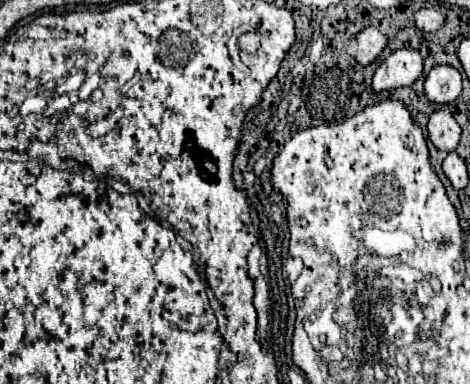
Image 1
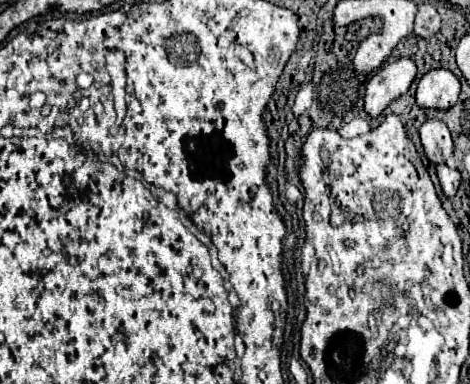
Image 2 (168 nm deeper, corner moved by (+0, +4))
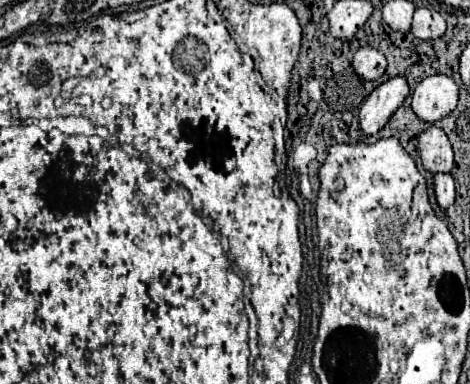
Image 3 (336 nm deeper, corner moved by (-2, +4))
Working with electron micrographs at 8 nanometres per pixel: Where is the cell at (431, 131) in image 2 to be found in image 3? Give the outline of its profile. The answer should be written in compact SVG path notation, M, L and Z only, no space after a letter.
M430 125L420 137L418 137L418 151L422 157L422 167L430 173L450 173L454 167L454 153L452 145L446 137L446 133Z

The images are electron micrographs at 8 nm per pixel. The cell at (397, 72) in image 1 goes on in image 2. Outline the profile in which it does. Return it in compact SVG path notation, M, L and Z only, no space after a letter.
M410 57L386 61L368 81L364 109L370 117L378 117L390 101L408 91L416 77L416 63Z

